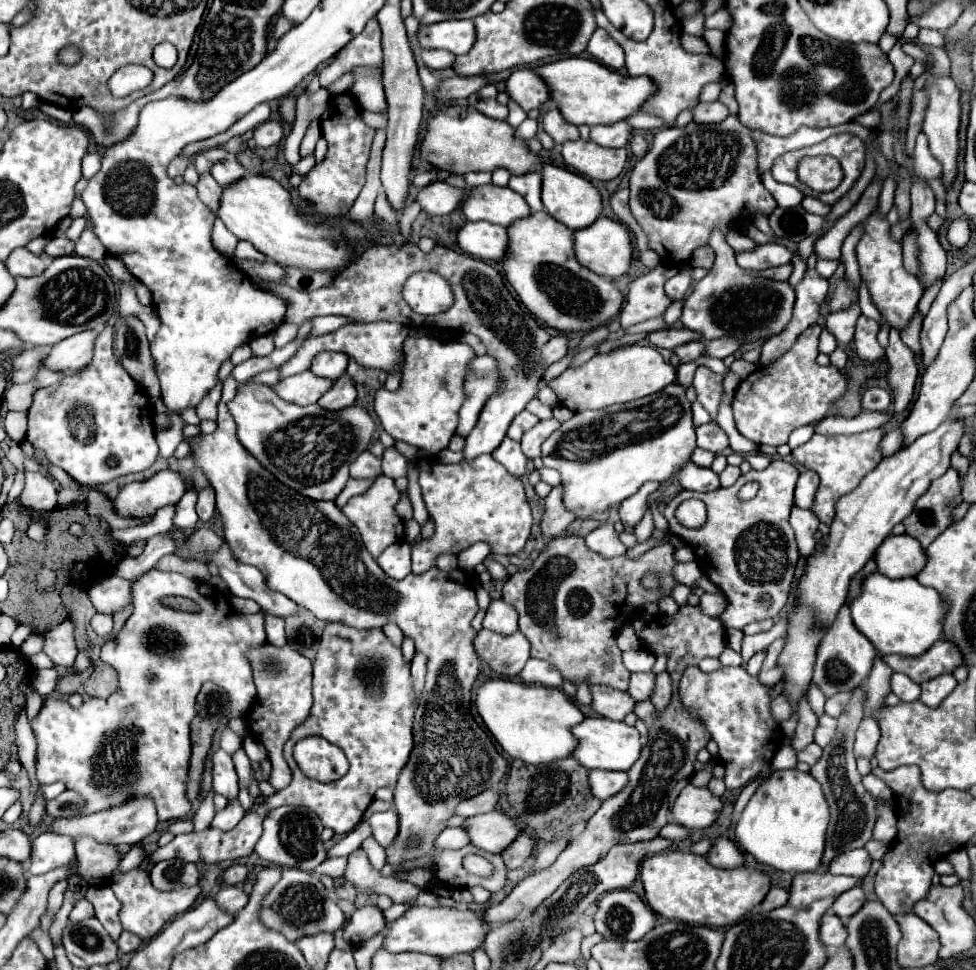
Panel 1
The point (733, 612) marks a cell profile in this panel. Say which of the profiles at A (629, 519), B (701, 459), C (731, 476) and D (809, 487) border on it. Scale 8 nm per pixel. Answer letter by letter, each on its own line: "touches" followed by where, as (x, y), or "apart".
A: apart
B: apart
C: touches (733, 484)
D: touches (794, 490)

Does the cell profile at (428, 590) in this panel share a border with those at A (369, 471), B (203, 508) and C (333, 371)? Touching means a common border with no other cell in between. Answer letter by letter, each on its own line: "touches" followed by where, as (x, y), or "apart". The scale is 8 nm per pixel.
A: apart
B: touches (214, 496)
C: apart

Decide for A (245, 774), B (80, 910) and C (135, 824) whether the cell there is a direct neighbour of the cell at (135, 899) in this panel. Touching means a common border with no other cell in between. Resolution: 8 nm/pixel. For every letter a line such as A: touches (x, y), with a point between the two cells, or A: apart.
A: apart
B: apart
C: apart

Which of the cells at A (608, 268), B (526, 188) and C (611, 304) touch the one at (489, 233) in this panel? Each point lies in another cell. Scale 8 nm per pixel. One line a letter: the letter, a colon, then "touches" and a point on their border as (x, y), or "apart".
A: apart
B: apart
C: touches (507, 245)

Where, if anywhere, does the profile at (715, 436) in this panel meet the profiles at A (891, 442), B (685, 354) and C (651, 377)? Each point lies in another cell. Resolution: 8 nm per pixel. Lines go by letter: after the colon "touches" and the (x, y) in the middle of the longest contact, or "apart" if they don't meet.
A: apart
B: apart
C: apart

